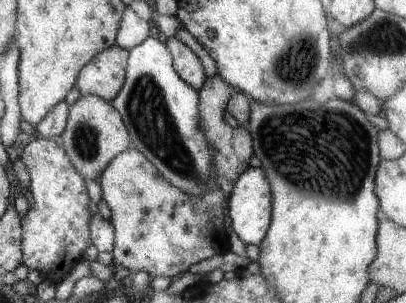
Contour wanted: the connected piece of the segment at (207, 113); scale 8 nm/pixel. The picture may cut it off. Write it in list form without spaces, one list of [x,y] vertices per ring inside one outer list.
[[[217,74],[205,78],[202,88],[197,91],[200,128],[210,148],[210,176],[200,198],[186,194],[180,188],[172,186],[168,180],[164,180],[162,174],[159,174],[136,148],[126,148],[108,162],[108,166],[99,176],[98,184],[102,190],[102,201],[110,210],[108,222],[114,232],[111,251],[113,268],[120,266],[129,272],[144,270],[151,278],[162,276],[174,280],[187,272],[189,266],[229,251],[229,234],[224,227],[224,210],[228,208],[228,198],[236,178],[249,167],[249,159],[253,155],[252,138],[247,130],[240,125],[232,128],[223,120],[231,92],[230,86],[226,86]]]

